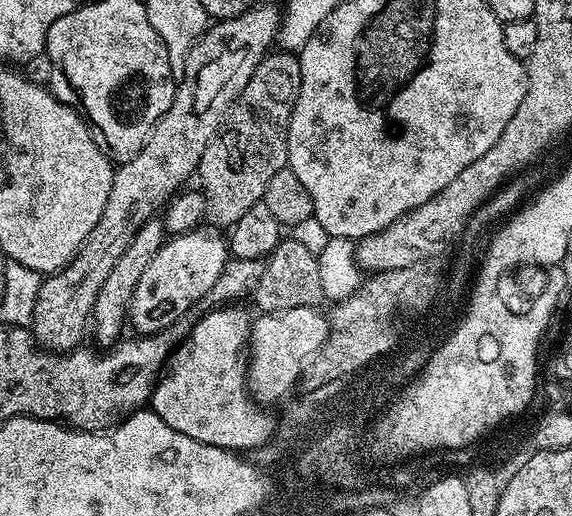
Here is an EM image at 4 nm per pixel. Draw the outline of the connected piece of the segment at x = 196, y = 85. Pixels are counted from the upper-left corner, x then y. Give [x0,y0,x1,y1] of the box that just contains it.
[30,4,280,354]

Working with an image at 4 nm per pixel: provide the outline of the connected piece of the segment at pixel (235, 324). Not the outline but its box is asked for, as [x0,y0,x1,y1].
[150,306,270,450]

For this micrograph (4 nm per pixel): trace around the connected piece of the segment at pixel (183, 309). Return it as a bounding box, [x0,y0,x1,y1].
[130,230,230,336]

